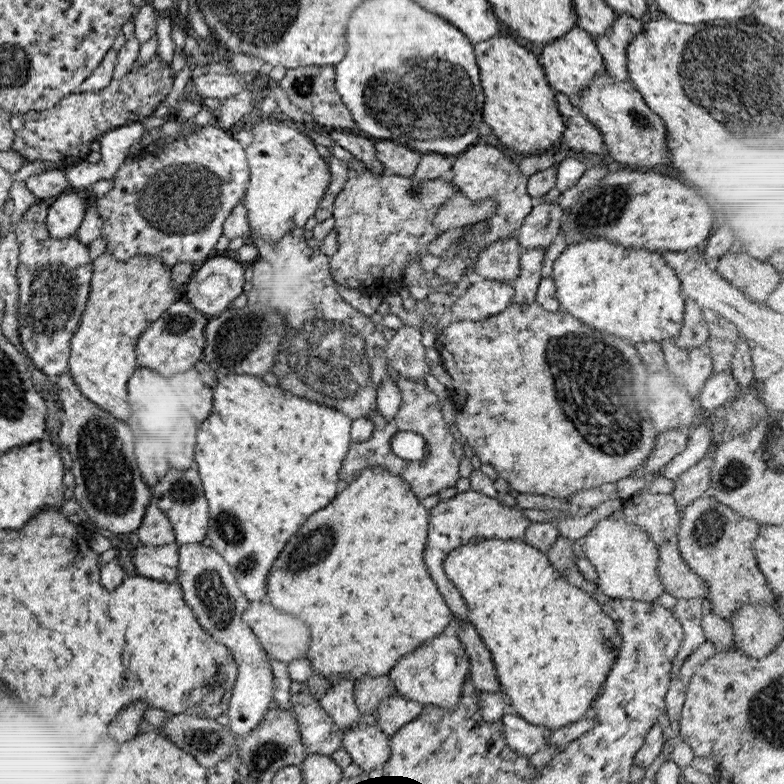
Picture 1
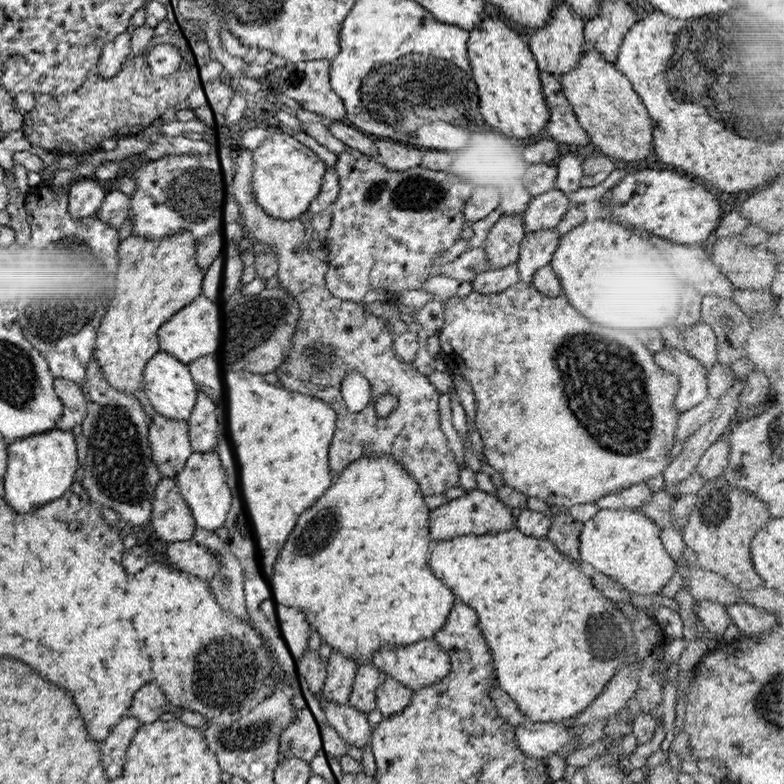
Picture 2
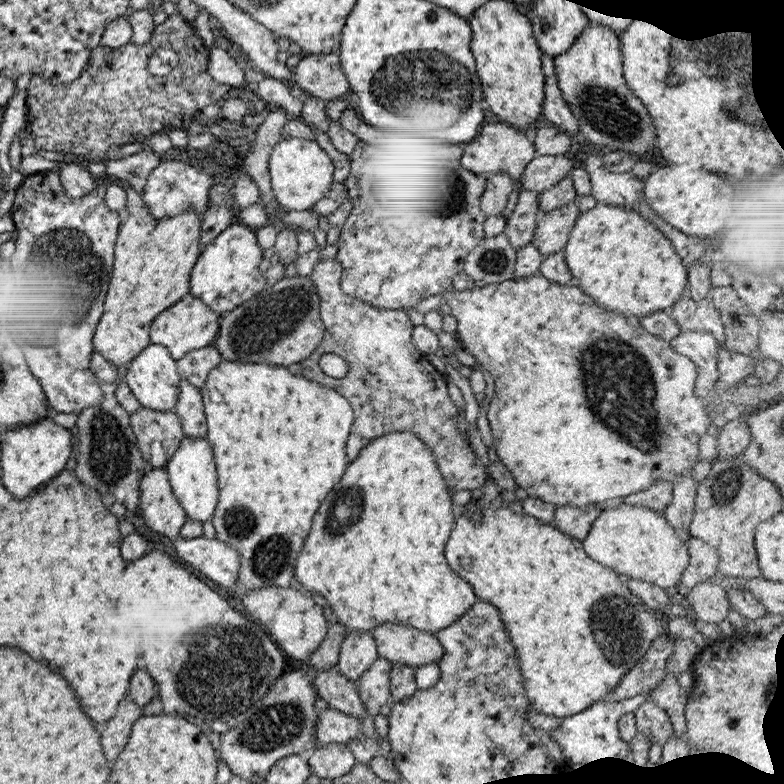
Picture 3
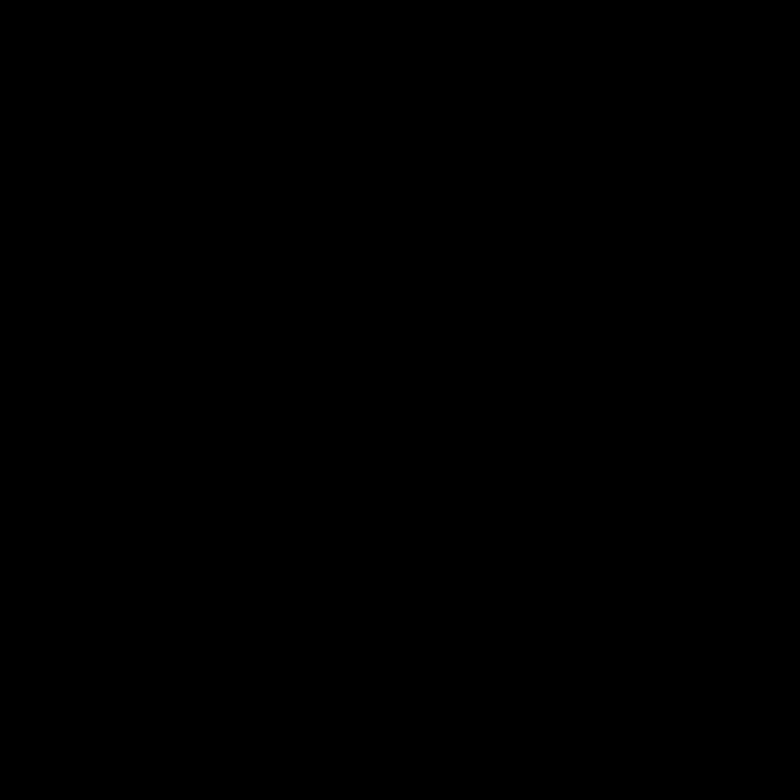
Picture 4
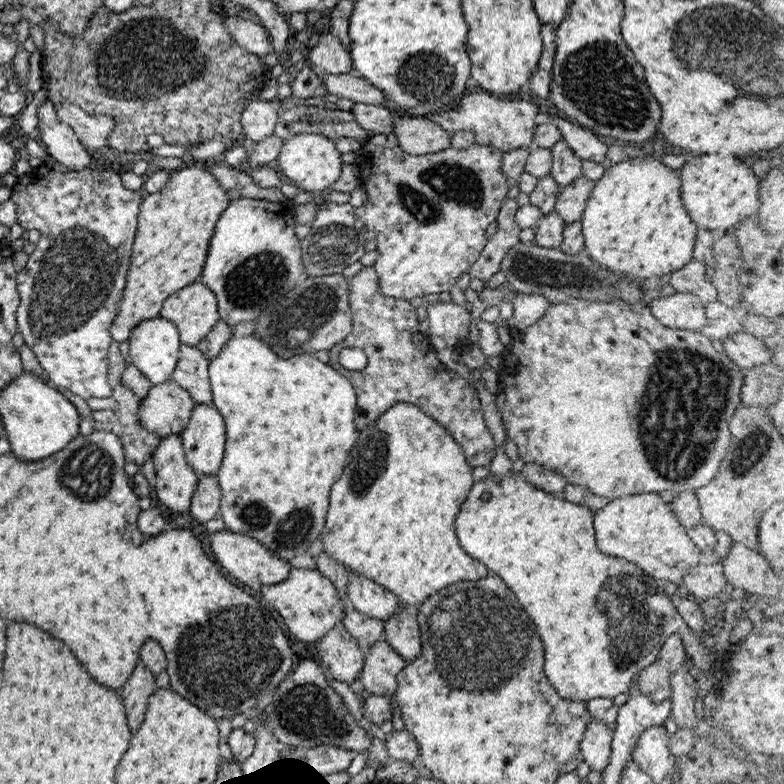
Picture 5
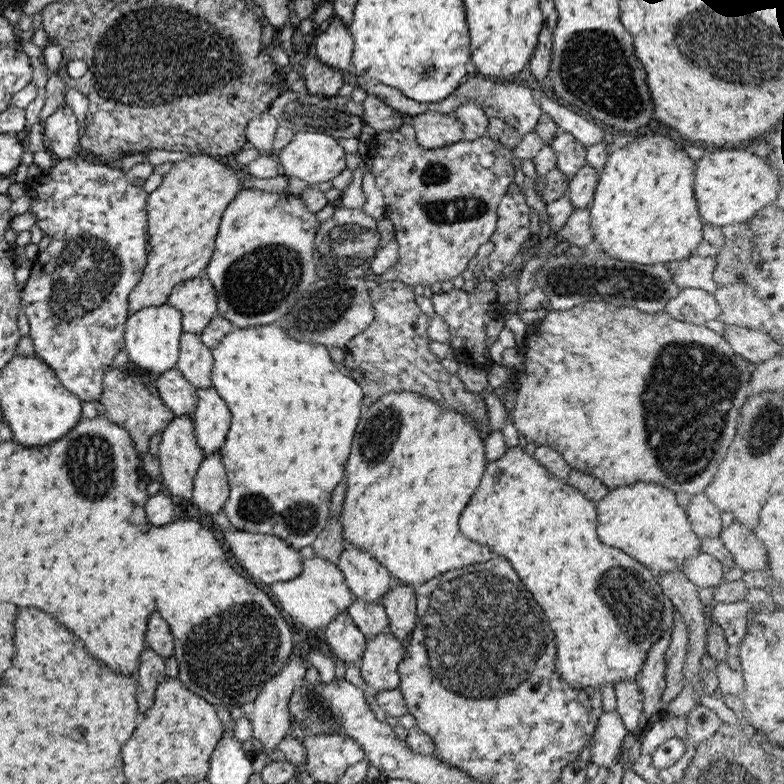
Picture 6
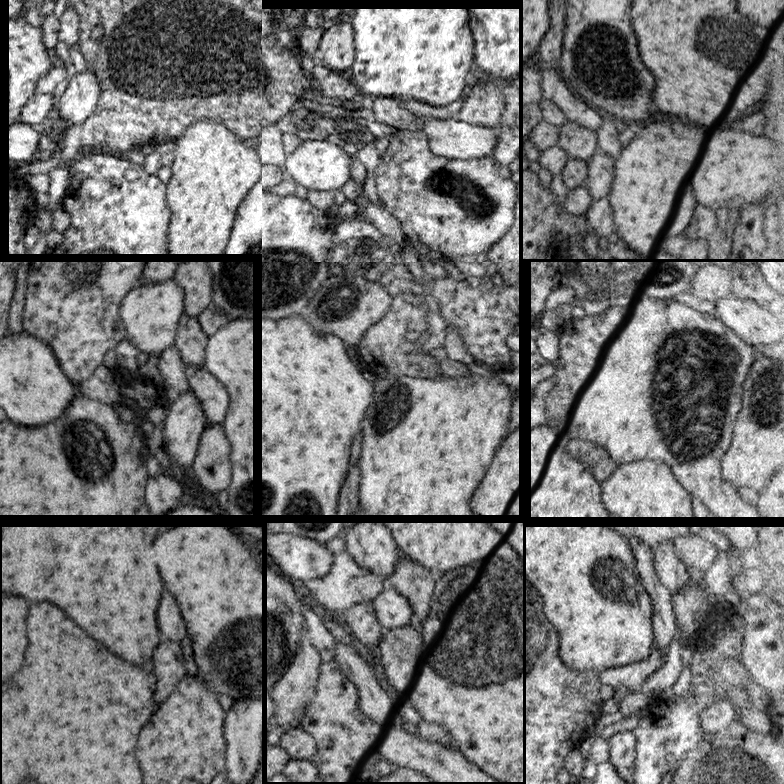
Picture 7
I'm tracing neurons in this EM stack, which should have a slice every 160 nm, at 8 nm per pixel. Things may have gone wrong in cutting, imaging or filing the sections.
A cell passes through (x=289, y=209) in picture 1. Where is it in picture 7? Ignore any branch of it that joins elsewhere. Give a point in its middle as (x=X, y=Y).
(x=317, y=166)

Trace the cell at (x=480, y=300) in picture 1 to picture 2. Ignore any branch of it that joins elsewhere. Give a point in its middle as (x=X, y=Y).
(x=495, y=280)

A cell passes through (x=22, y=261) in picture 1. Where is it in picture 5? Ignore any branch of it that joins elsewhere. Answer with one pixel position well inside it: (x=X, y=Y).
(x=71, y=288)

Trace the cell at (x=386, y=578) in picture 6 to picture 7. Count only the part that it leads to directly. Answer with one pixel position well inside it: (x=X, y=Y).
(x=369, y=542)

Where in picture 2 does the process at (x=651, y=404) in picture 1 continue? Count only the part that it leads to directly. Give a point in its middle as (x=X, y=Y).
(x=692, y=376)

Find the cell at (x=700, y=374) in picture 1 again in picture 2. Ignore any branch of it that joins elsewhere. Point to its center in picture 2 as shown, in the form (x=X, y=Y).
(x=699, y=340)

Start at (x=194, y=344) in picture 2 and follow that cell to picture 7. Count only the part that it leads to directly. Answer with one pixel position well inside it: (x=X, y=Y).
(x=194, y=278)

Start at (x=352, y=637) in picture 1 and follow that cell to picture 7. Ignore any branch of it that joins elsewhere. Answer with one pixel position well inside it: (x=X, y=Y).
(x=425, y=443)

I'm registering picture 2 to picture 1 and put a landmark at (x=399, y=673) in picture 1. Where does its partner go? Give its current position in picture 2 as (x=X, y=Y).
(x=390, y=675)

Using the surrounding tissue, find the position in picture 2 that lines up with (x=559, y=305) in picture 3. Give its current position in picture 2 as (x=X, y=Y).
(x=554, y=306)

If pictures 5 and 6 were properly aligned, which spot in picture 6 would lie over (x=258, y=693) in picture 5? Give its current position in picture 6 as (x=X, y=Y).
(x=258, y=693)

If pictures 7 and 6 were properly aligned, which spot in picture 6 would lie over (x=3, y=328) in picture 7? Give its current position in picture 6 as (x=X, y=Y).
(x=11, y=335)

